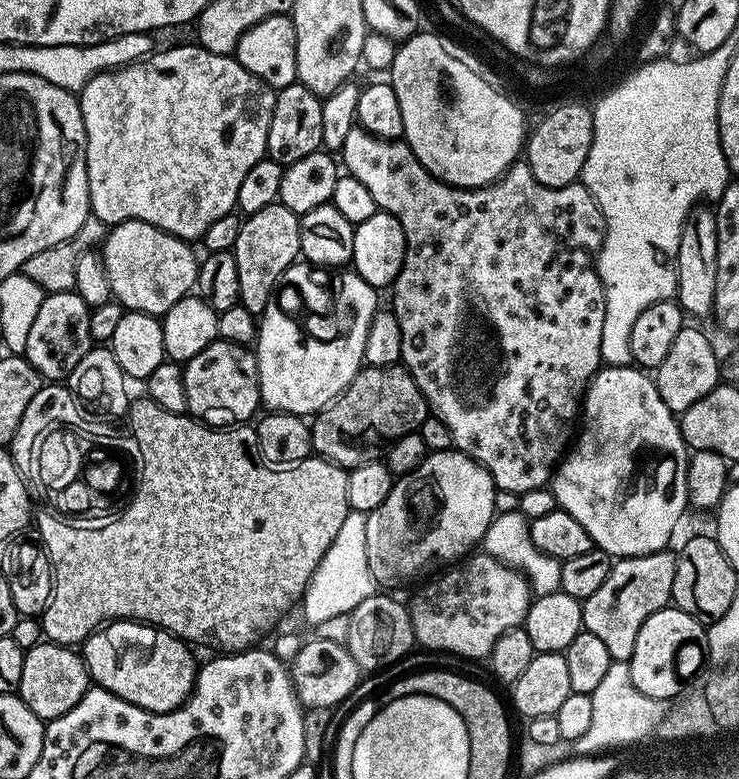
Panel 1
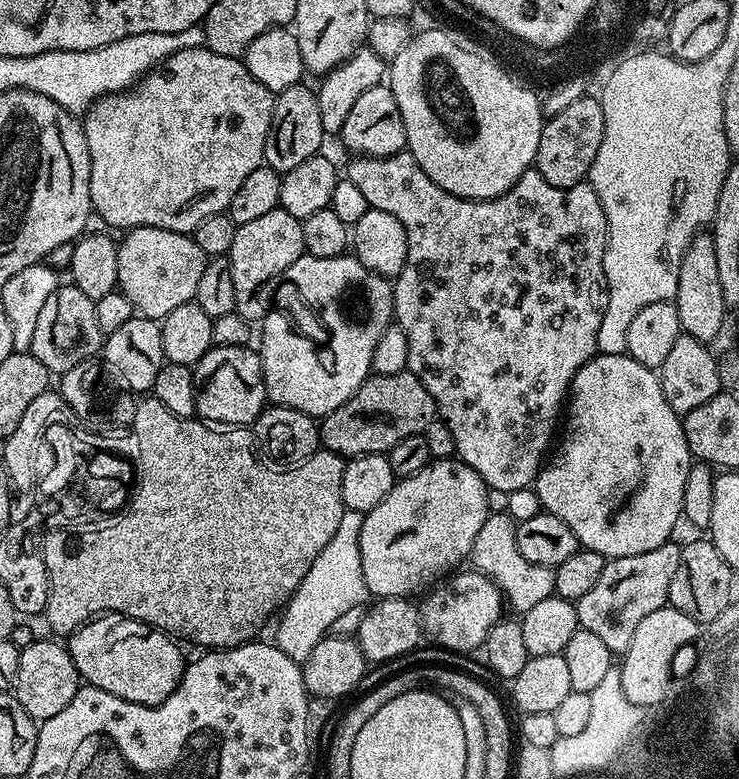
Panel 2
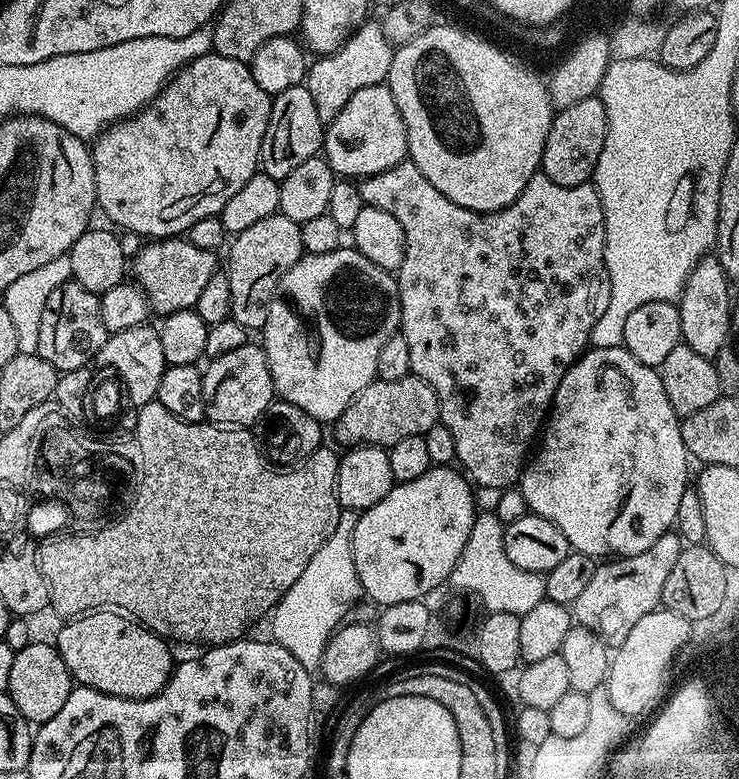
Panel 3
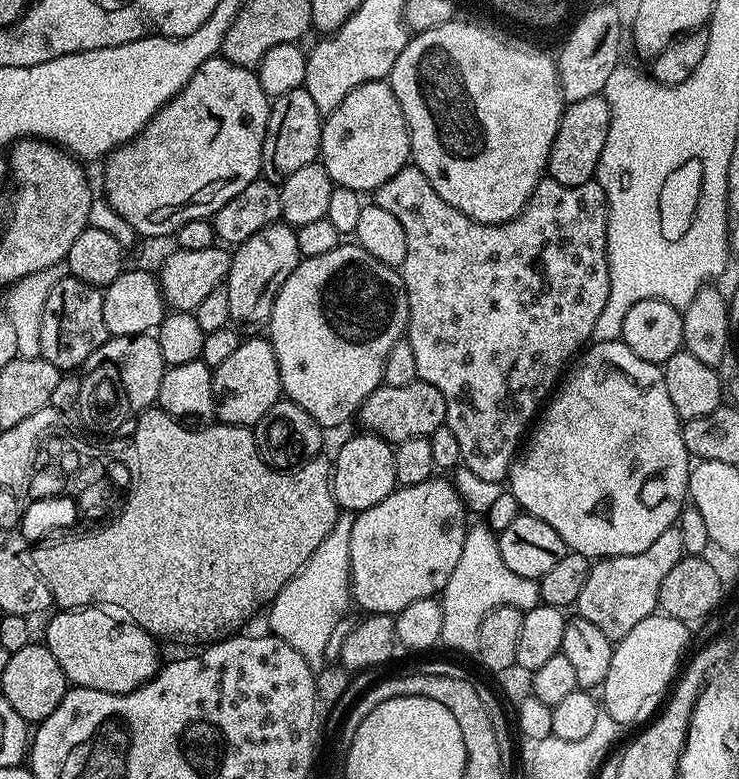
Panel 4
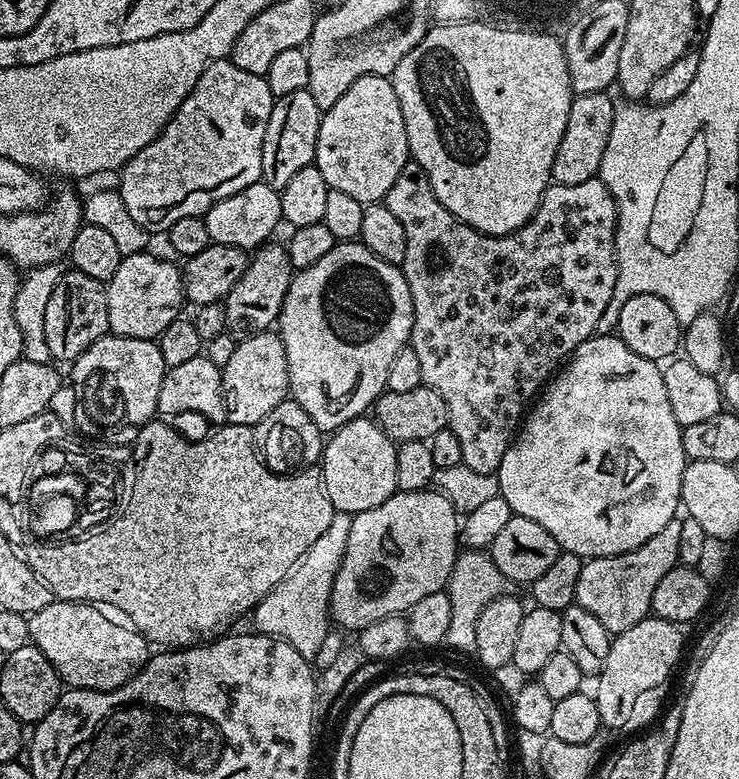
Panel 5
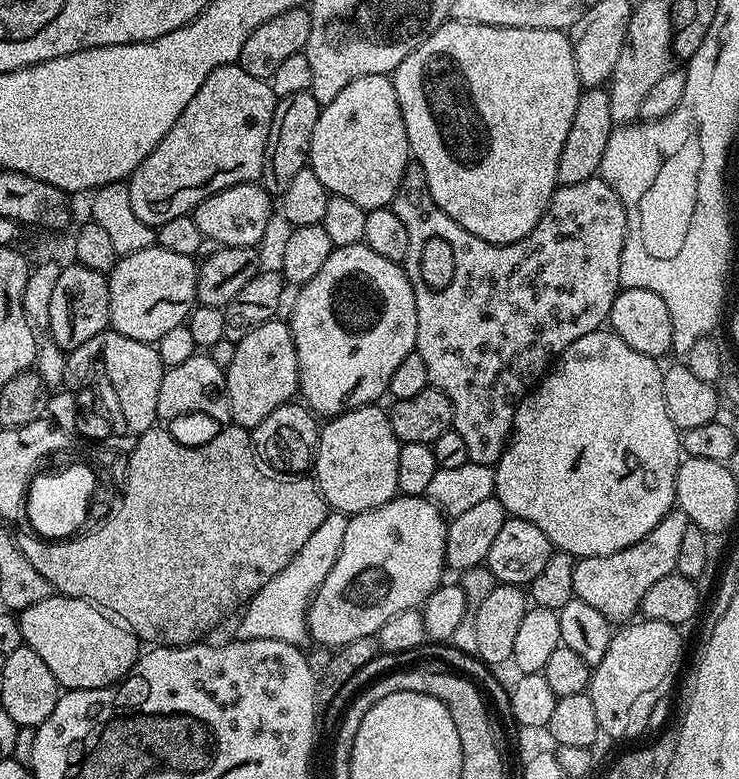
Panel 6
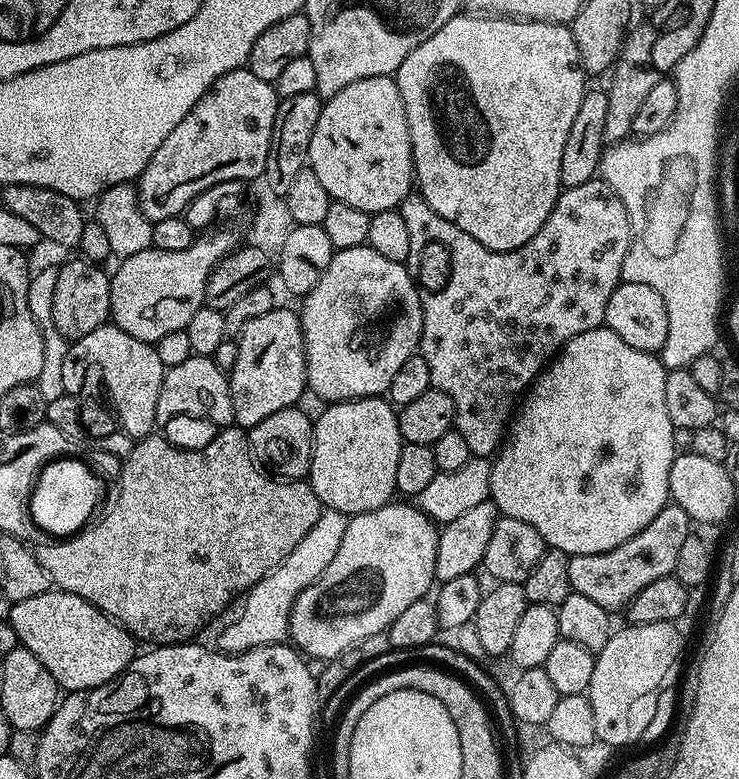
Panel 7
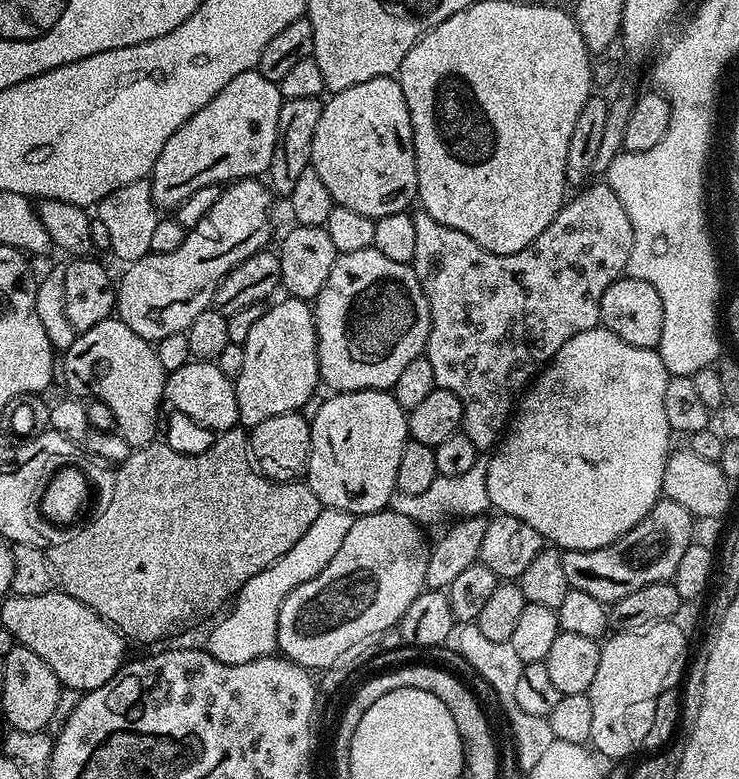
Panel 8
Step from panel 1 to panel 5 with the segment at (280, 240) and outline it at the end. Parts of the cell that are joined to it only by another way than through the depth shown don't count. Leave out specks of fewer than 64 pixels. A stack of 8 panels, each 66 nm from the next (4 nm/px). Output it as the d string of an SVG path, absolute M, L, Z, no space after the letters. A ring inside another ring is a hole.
M269 242L251 253L246 274L234 282L234 290L230 290L230 294L222 301L228 323L227 331L237 338L269 331L279 321L294 269L287 247L283 243L276 243Z

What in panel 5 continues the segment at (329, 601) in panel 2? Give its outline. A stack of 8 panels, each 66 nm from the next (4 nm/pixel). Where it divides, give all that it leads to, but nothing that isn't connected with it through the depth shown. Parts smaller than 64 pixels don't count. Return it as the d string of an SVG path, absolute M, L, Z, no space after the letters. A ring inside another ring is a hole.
M333 511L330 518L330 526L326 526L323 534L314 541L314 546L306 550L304 557L298 561L291 574L278 582L266 598L257 604L254 609L256 616L257 633L266 636L277 636L280 640L290 642L302 658L310 662L315 661L315 656L324 648L328 640L328 628L330 629L330 613L328 611L328 599L332 596L334 578L342 566L342 558L346 554L346 538L352 525L352 516L347 512Z

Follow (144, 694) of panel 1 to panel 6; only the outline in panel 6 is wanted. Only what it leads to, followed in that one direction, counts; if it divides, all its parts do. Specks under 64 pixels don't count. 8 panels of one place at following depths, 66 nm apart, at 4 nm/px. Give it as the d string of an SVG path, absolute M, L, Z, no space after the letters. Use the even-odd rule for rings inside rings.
M53 594L18 613L24 647L34 650L61 689L110 688L120 683L142 655L141 641L119 619L89 600Z

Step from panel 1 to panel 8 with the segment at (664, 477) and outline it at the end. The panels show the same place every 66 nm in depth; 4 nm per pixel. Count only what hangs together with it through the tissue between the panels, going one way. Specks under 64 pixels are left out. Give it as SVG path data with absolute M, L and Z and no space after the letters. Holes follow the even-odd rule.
M603 326L582 330L582 334L574 334L574 338L570 338L570 342L566 342L566 346L562 346L562 350L552 356L543 371L529 383L526 391L519 397L498 447L489 455L493 455L492 457L487 457L486 490L490 494L492 508L510 518L522 518L522 522L526 522L526 526L534 526L534 530L538 530L538 534L543 536L549 545L570 552L585 552L610 546L618 538L634 530L634 526L638 526L638 522L642 522L646 514L650 514L664 490L664 467L670 455L668 439L673 439L674 436L671 426L666 422L666 382L669 378L670 373L657 349L630 346L630 342L622 342L618 334Z

